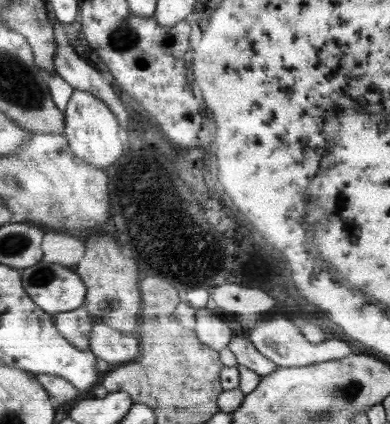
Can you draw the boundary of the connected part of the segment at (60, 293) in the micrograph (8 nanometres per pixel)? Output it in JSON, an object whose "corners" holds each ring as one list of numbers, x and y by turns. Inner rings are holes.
{"corners":[[46,261,22,270,21,283,30,299,49,314,72,311,84,303,86,287,70,268]]}

